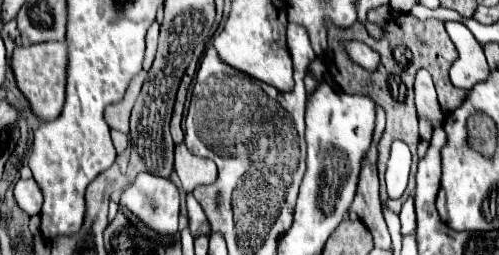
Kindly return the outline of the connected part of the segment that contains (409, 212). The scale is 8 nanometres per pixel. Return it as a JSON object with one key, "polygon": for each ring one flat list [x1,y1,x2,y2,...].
{"polygon":[[413,195,405,201,401,213,401,235,409,235,415,231,415,207,413,207]]}

